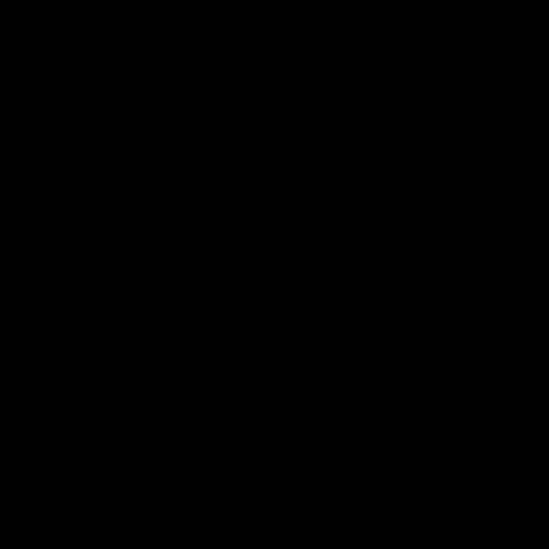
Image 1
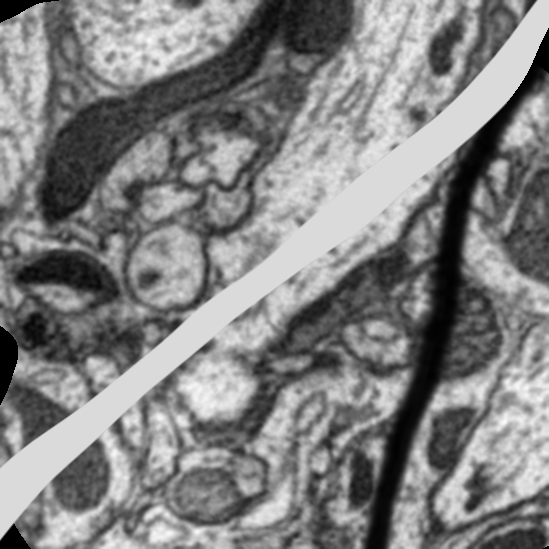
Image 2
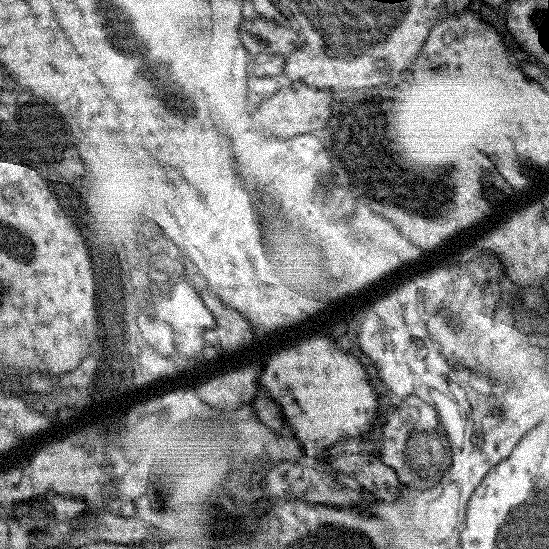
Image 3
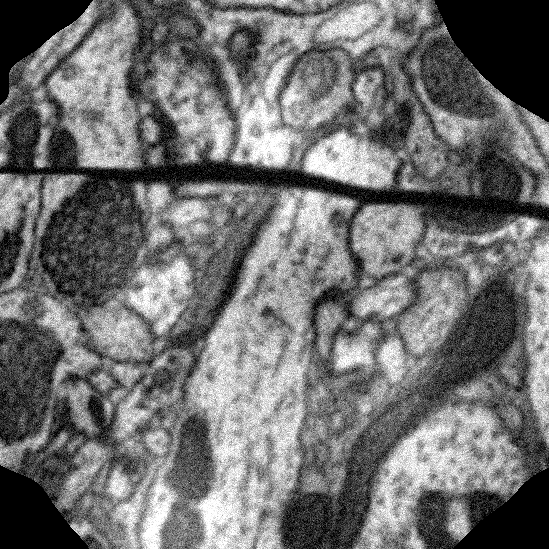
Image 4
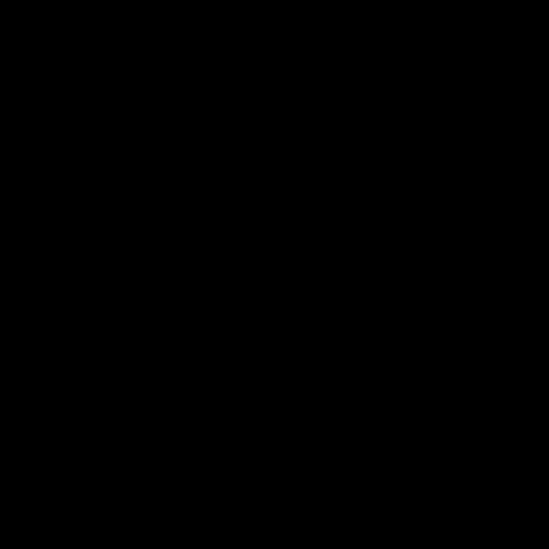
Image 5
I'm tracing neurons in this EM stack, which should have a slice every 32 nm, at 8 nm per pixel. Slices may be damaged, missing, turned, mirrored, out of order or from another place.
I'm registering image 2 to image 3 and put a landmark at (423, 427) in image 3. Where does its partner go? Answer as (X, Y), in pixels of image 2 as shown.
(234, 485)

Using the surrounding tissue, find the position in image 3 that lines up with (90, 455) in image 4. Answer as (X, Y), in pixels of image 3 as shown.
(226, 3)

